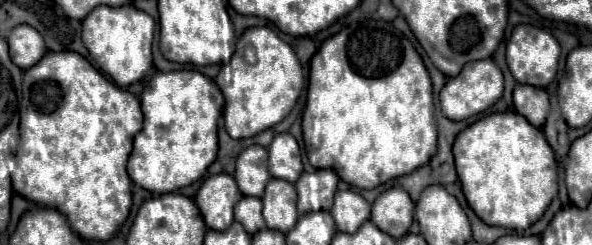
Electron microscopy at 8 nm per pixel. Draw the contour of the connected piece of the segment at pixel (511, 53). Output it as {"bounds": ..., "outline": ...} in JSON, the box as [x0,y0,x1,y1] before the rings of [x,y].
{"bounds":[506,25,560,87],"outline":[[[518,25],[512,31],[512,37],[506,47],[506,61],[514,79],[518,83],[534,85],[534,87],[548,87],[554,81],[556,71],[558,71],[558,57],[560,57],[558,41],[550,33],[534,25]]]}

